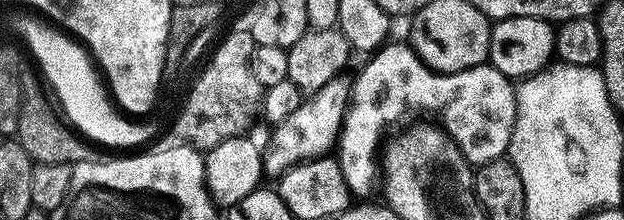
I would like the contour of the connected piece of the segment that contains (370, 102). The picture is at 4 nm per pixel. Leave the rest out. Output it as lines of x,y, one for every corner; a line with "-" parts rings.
406,41
387,42
367,59
370,60
362,72
353,78
350,106
346,109
336,144
336,158
350,186
351,196
366,195
373,183
375,186
376,154
384,137
382,130
409,107
442,111
444,129
458,142
459,149
471,165
503,158
509,152
516,121
516,87
495,67
483,65
441,75
432,70

